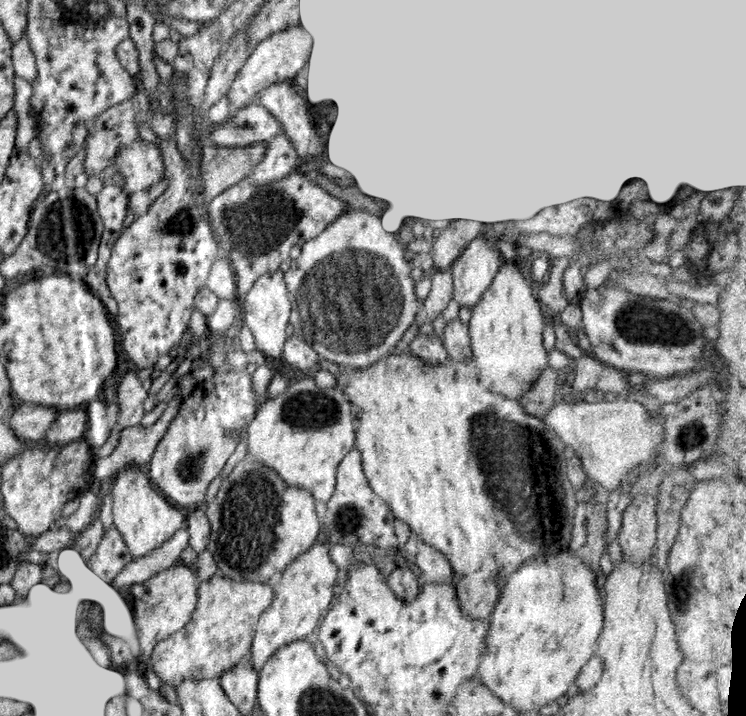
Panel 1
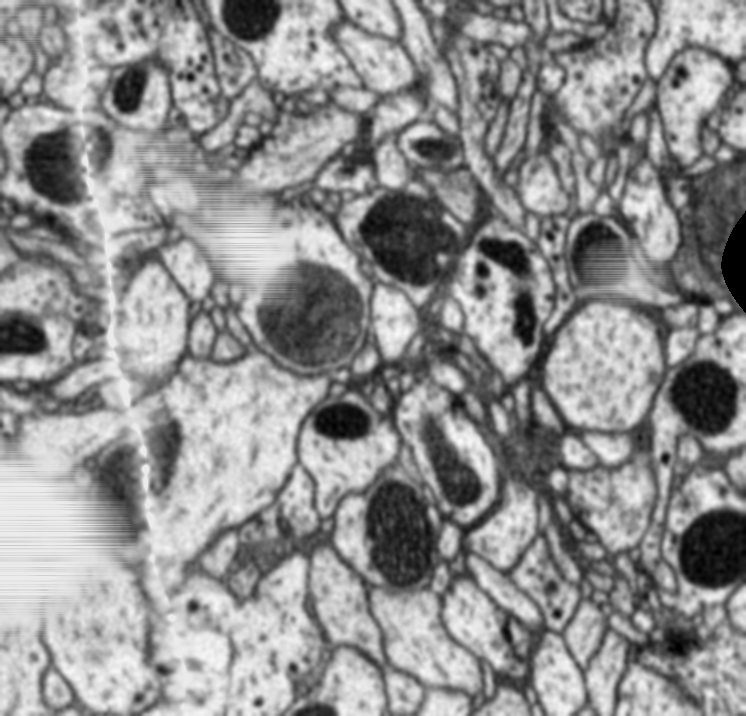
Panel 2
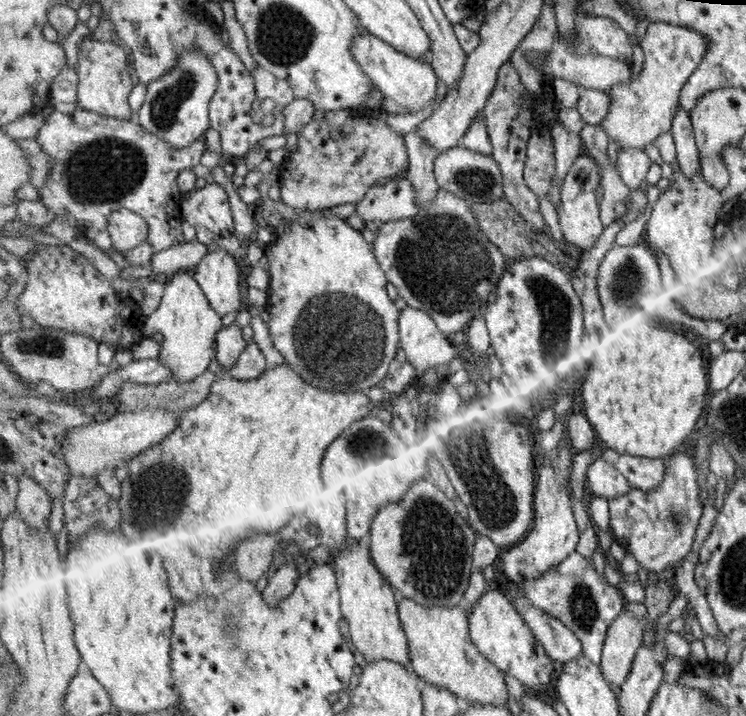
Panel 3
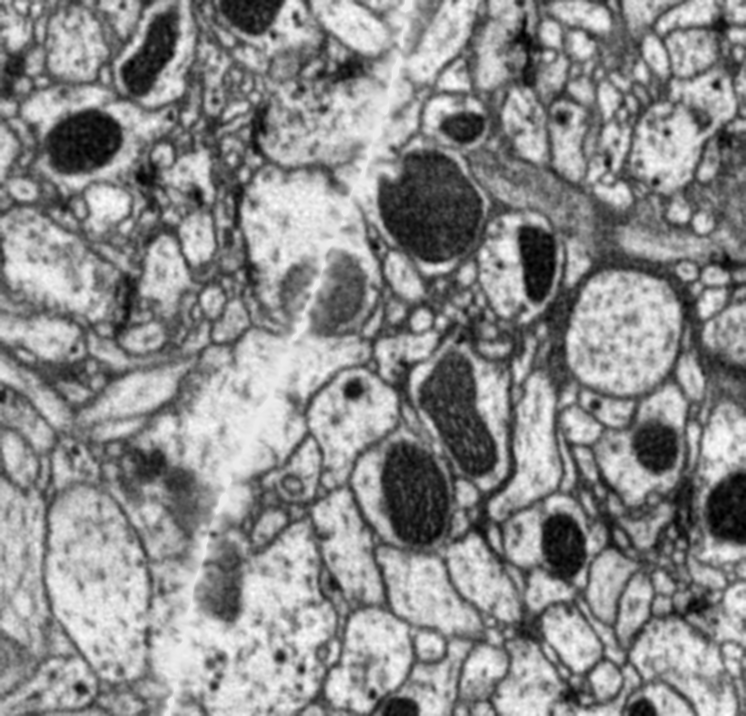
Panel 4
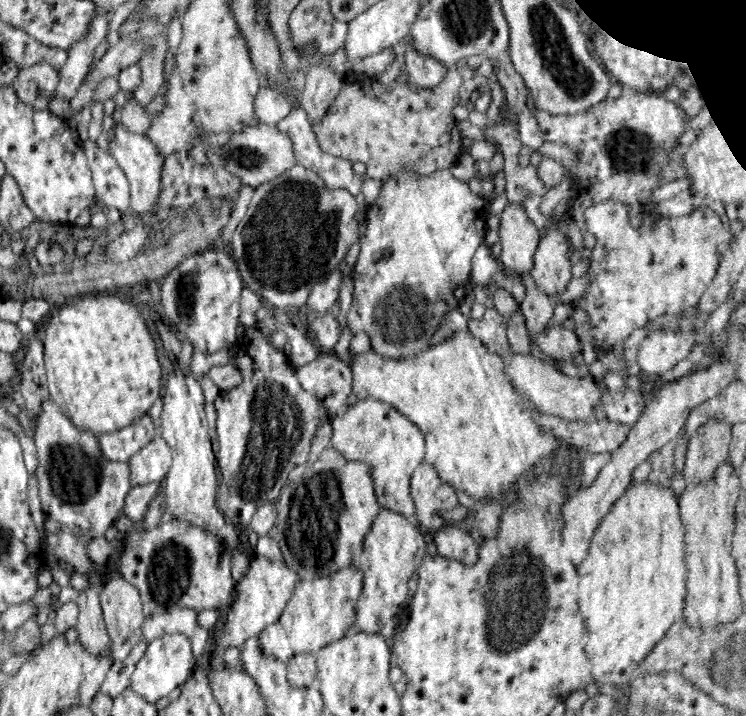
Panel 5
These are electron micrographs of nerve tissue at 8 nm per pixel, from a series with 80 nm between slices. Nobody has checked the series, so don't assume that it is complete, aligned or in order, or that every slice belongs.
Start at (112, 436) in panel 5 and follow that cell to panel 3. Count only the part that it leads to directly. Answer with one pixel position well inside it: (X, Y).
(646, 474)

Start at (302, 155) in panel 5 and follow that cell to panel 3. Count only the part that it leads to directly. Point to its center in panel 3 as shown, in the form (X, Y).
(397, 200)

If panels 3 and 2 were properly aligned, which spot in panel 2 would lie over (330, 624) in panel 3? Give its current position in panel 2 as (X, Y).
(297, 605)

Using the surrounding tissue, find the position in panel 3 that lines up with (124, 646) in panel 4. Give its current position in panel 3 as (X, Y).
(143, 669)

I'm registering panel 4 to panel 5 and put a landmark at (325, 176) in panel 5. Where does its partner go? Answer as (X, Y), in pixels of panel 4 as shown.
(395, 143)

